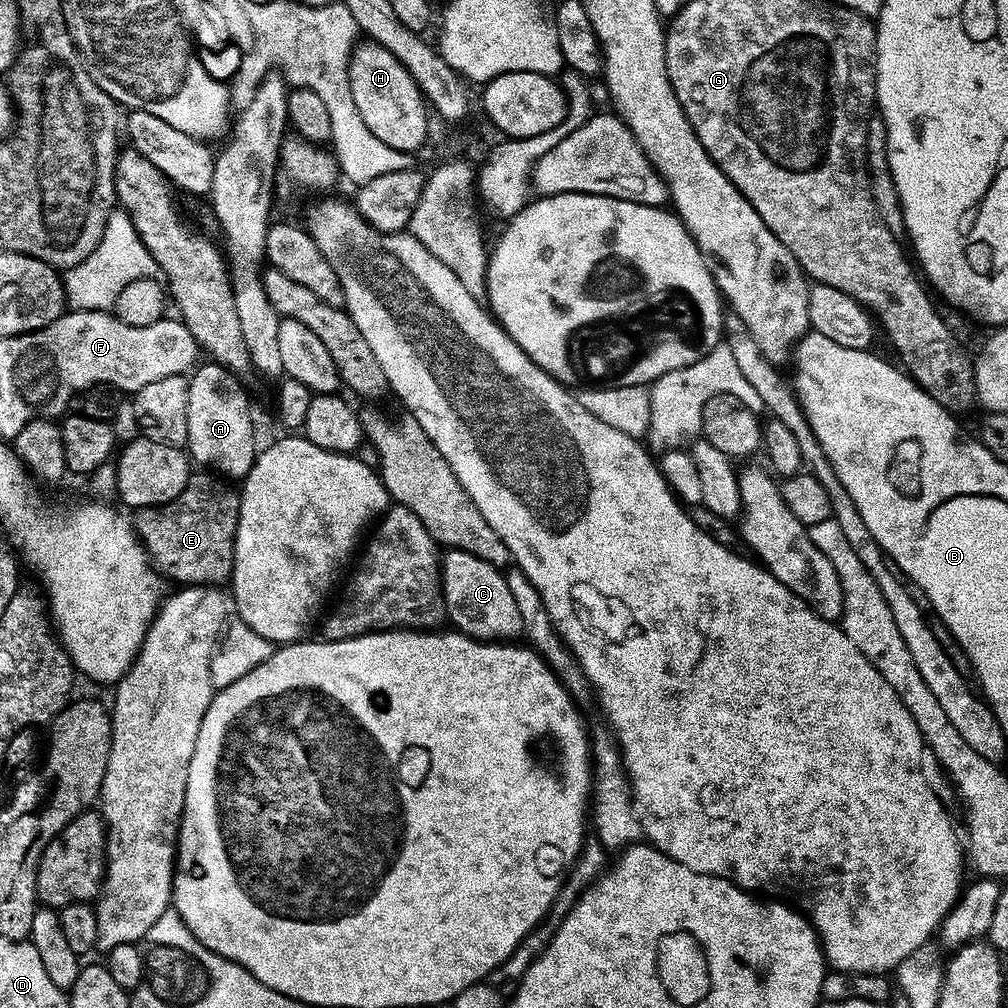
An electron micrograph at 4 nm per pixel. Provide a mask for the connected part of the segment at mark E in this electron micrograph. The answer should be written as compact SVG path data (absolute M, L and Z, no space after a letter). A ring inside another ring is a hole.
M196 470L189 476L186 486L182 490L182 494L178 494L180 504L176 506L176 510L174 510L174 501L171 500L169 504L162 504L158 508L142 508L135 513L134 527L137 536L140 537L140 542L147 550L153 565L155 565L169 581L177 580L175 583L180 586L220 586L225 582L231 581L232 560L236 557L236 531L238 530L238 518L240 517L240 492L237 491L237 489L232 489L231 486L233 485L229 483L227 479L221 478L211 471Z

